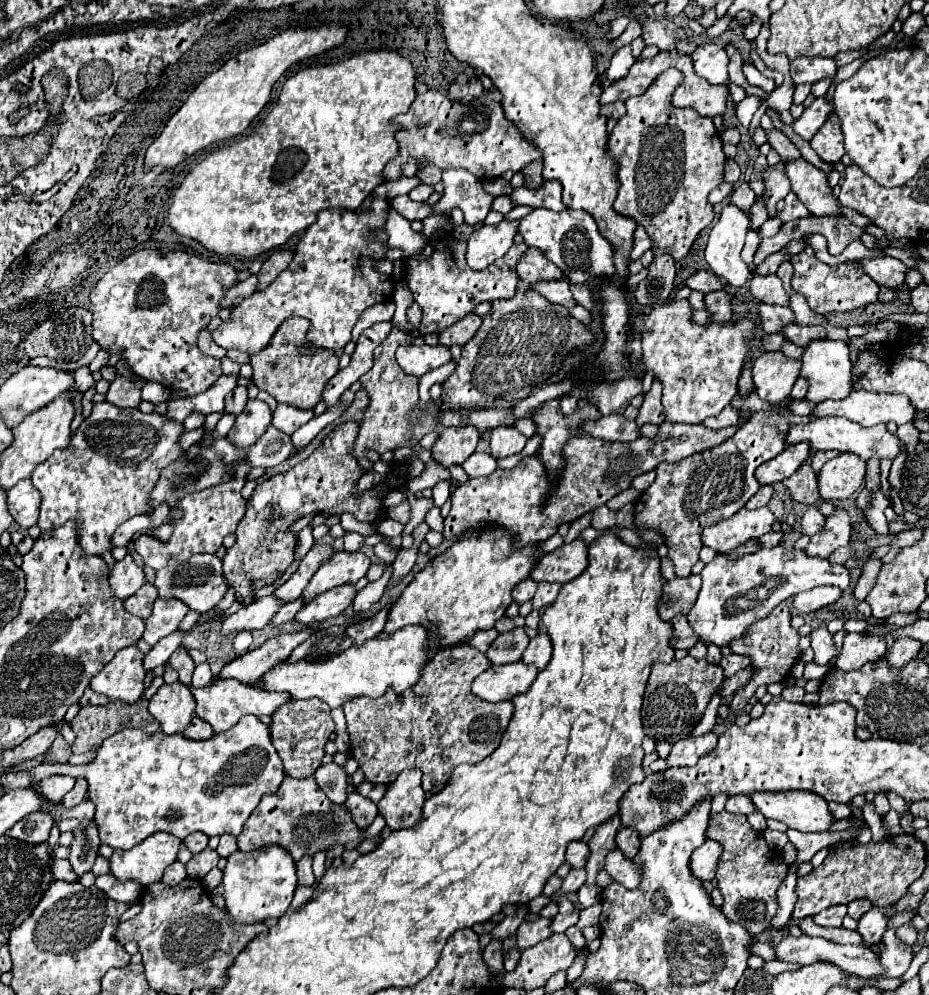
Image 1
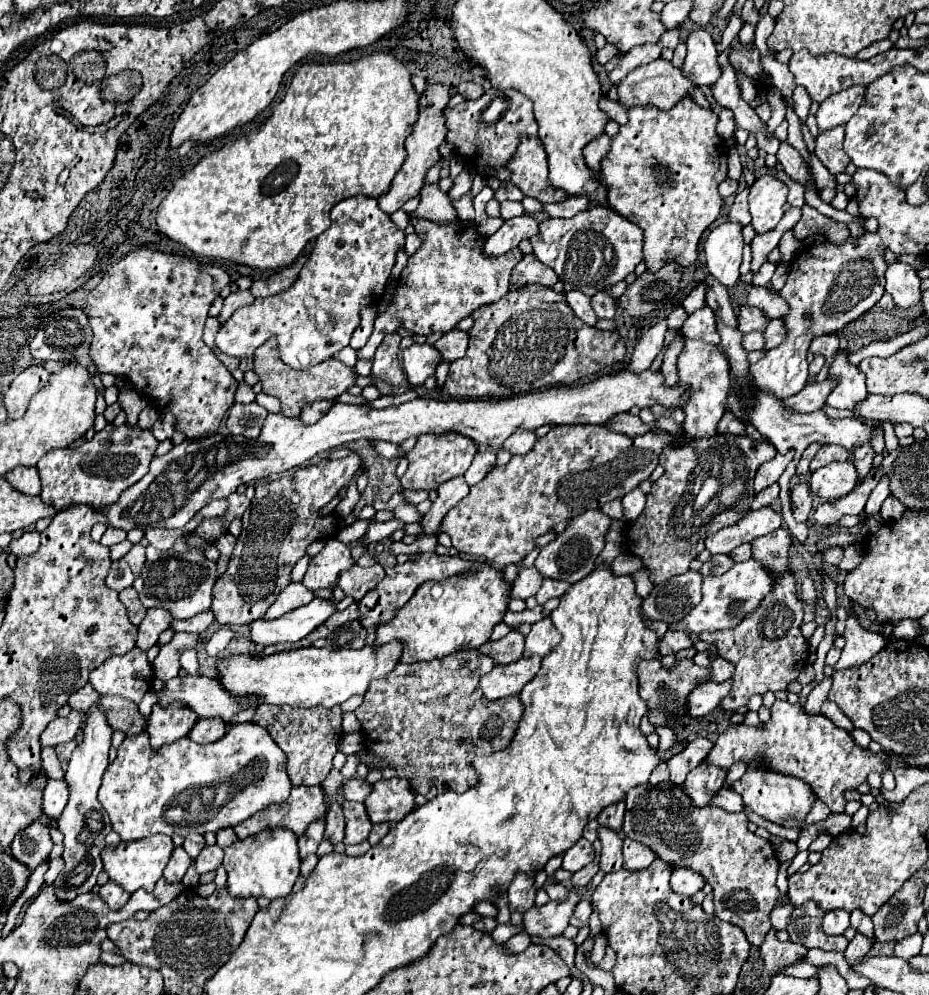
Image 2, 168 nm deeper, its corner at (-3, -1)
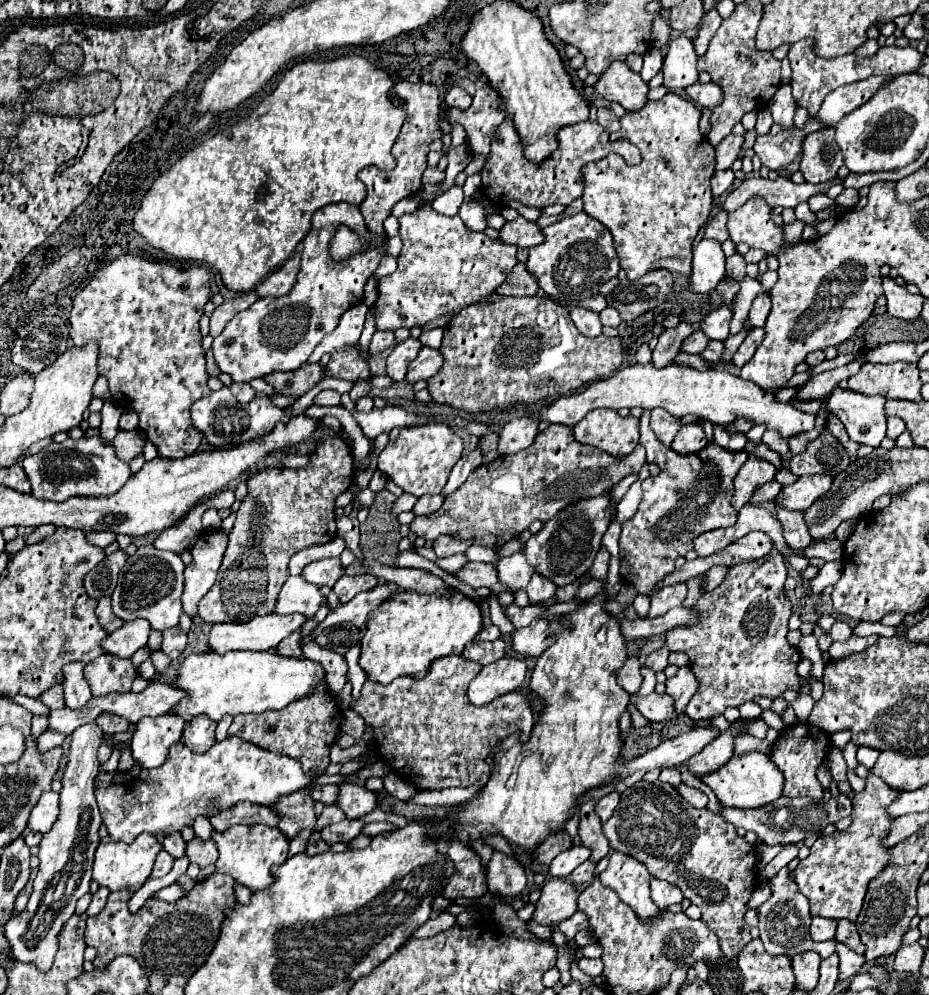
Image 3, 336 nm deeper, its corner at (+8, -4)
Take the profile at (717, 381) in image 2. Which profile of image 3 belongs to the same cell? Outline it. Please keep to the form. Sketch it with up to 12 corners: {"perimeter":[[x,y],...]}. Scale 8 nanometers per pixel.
{"perimeter":[[698,422],[682,426],[672,450],[682,456],[706,446]]}

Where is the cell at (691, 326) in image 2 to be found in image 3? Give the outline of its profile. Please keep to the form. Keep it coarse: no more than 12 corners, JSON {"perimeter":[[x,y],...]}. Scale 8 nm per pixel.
{"perimeter":[[696,330],[684,340],[682,352],[698,354],[710,340]]}

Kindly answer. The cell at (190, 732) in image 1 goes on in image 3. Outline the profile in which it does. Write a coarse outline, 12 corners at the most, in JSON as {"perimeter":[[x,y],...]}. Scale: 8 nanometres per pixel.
{"perimeter":[[194,716],[182,742],[204,754],[216,740],[216,722]]}

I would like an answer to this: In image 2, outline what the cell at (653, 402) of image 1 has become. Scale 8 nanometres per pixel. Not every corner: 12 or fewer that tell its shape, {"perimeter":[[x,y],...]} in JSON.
{"perimeter":[[679,335],[665,351],[661,373],[665,385],[677,385],[677,355],[683,349]]}

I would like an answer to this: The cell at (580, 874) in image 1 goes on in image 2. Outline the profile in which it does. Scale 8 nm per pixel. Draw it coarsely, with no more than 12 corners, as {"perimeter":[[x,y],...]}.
{"perimeter":[[589,863],[571,877],[575,889],[585,887],[599,871],[597,863]]}

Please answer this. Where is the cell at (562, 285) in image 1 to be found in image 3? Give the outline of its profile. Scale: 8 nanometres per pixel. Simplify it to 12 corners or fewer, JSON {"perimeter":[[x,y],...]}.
{"perimeter":[[584,308],[570,310],[576,328],[590,338],[602,334],[600,316]]}

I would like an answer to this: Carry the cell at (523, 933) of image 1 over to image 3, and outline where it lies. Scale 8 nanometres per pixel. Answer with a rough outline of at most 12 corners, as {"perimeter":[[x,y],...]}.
{"perimeter":[[546,880],[534,912],[538,924],[562,922],[578,910],[580,890]]}

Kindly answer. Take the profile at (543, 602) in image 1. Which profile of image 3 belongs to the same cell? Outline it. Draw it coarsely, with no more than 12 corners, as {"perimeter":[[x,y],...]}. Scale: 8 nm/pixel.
{"perimeter":[[534,574],[526,588],[530,602],[540,604],[554,596],[556,584]]}

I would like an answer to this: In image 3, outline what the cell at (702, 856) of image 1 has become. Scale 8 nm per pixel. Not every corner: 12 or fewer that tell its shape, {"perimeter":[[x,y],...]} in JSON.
{"perimeter":[[652,880],[652,900],[660,910],[684,900],[680,888]]}

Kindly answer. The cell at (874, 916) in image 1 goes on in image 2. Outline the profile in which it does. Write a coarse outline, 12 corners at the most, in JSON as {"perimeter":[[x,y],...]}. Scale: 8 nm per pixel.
{"perimeter":[[857,933],[845,949],[849,965],[869,953],[875,937]]}

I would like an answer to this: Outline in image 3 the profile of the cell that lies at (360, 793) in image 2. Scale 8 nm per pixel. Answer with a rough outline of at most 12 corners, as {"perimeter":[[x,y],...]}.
{"perimeter":[[316,786],[310,792],[314,802],[334,804],[338,786]]}

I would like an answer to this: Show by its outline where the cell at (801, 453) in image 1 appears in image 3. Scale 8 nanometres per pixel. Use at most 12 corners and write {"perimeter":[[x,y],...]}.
{"perimeter":[[748,456],[734,478],[732,506],[740,510],[770,482],[774,464]]}

